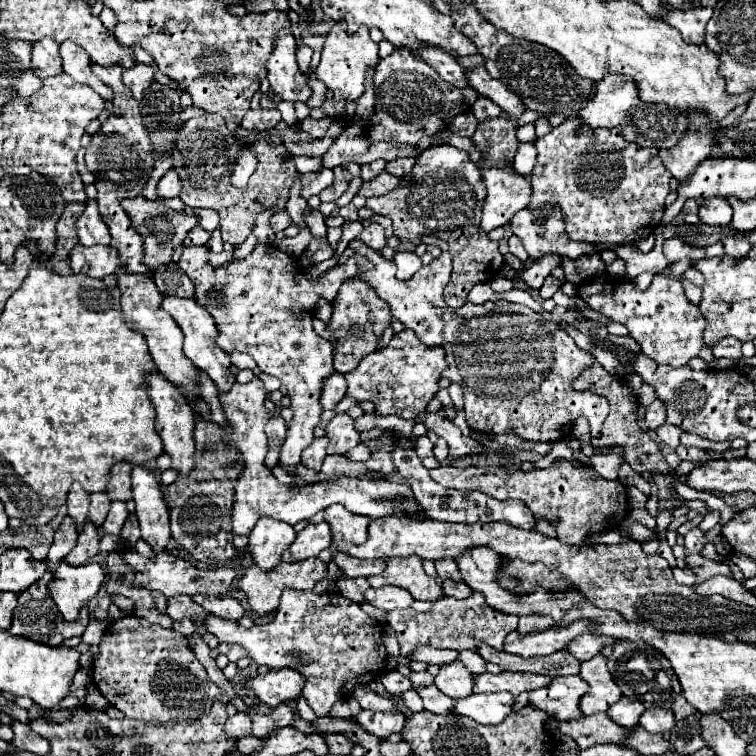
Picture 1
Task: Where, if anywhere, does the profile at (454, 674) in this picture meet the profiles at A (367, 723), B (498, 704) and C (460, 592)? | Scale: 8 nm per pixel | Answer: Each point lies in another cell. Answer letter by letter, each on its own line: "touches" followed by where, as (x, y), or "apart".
A: apart
B: touches (462, 697)
C: apart

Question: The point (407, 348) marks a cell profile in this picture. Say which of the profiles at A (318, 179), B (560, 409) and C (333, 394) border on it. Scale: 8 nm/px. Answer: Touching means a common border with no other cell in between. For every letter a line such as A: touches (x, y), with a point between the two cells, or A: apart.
A: apart
B: touches (414, 334)
C: touches (346, 384)

